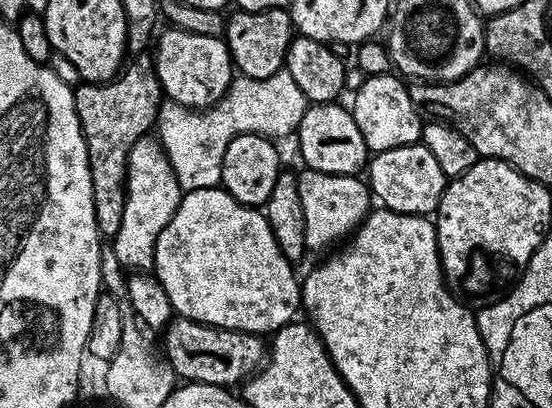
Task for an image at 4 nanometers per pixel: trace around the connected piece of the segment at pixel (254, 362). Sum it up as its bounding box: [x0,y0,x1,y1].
[162,315,266,387]

